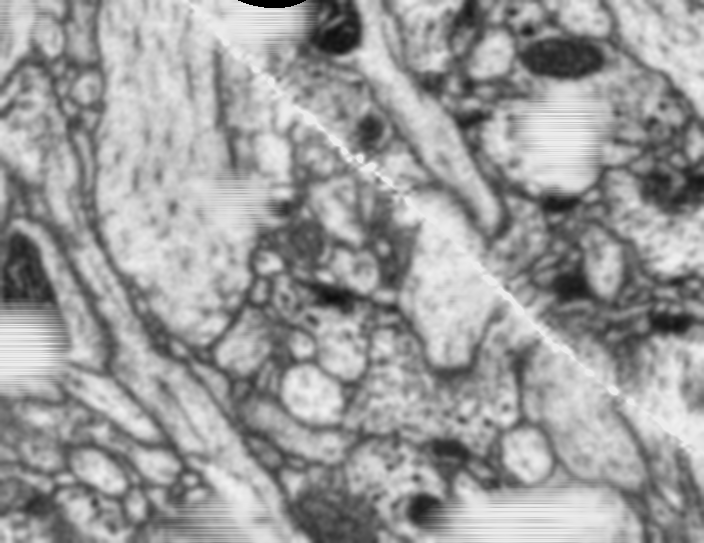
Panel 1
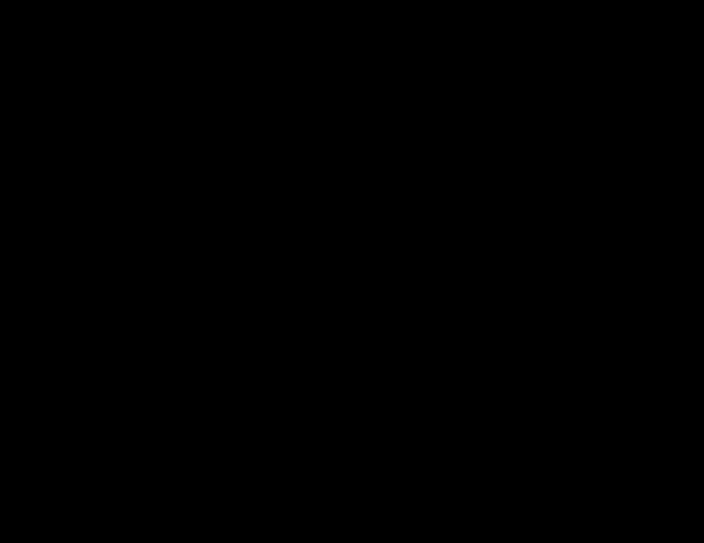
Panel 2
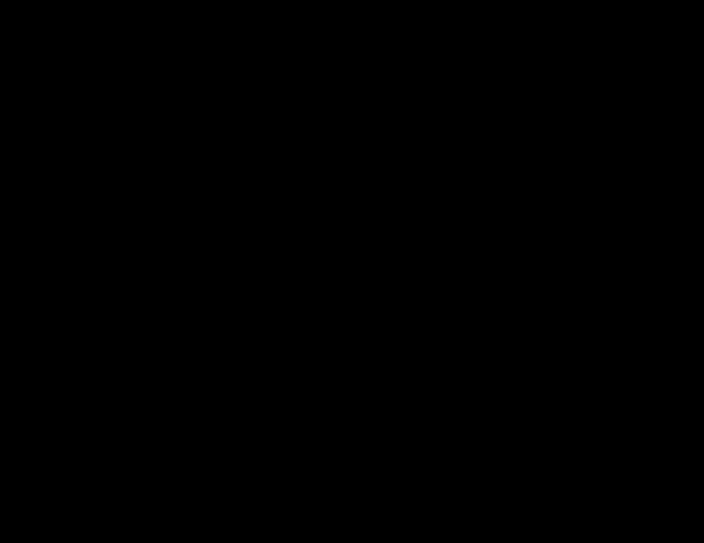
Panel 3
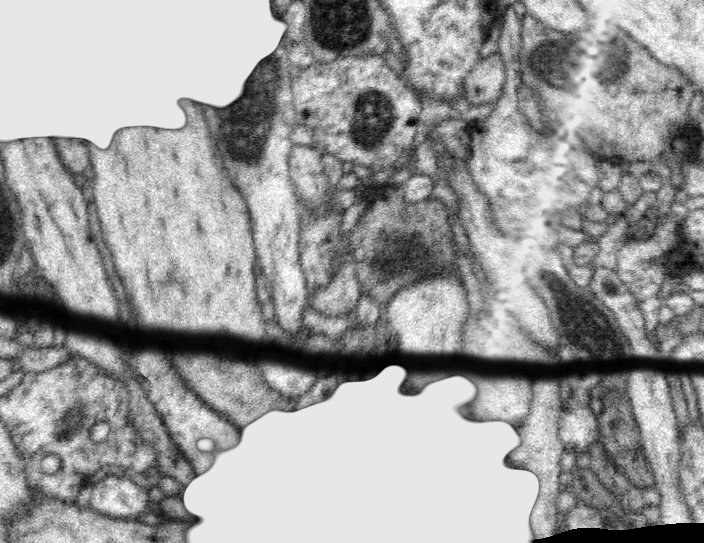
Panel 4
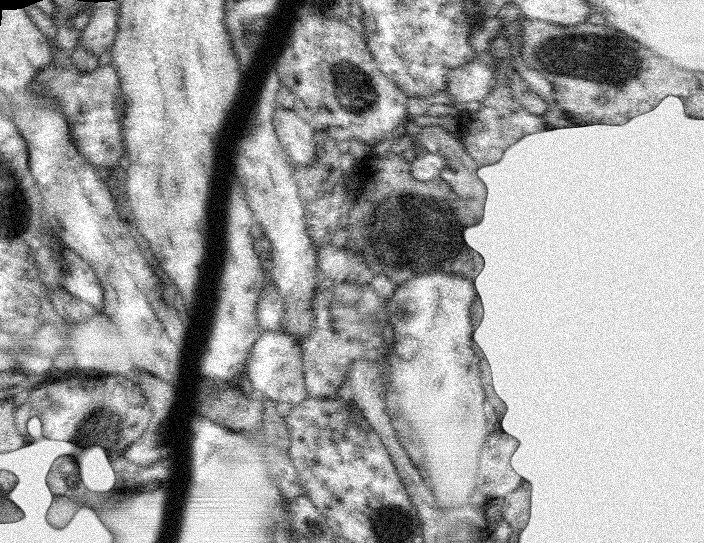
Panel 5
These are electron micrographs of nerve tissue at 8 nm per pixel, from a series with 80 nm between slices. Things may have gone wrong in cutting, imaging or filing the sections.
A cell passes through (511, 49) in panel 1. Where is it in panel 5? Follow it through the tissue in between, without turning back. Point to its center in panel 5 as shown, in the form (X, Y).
(469, 85)

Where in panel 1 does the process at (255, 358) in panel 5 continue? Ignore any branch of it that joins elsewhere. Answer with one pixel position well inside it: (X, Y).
(307, 392)

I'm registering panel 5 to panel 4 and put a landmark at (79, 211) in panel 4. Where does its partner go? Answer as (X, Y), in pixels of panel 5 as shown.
(108, 204)

